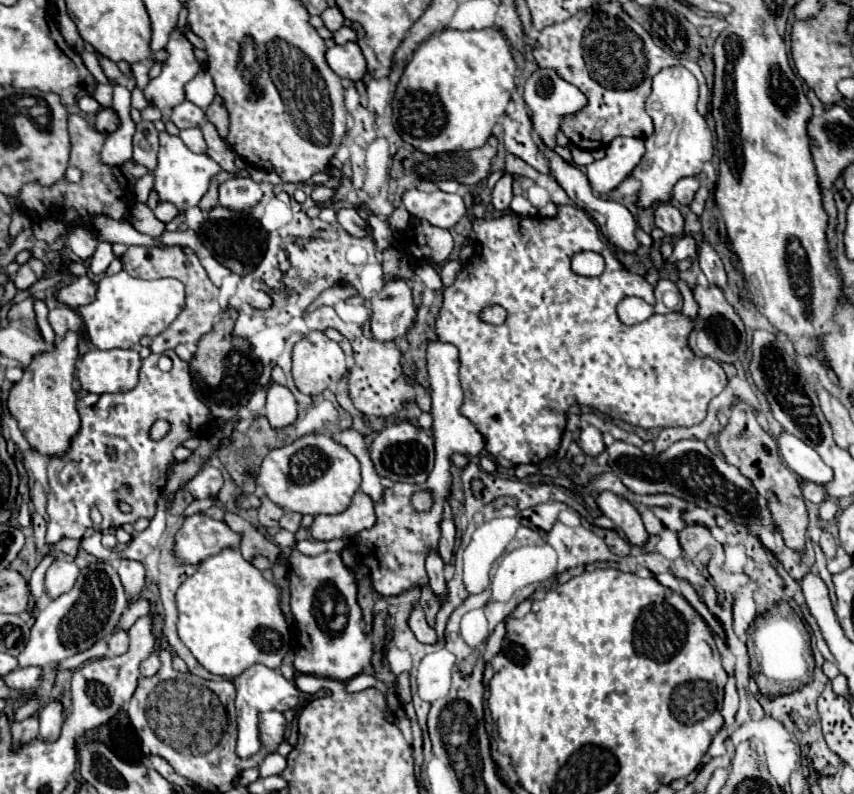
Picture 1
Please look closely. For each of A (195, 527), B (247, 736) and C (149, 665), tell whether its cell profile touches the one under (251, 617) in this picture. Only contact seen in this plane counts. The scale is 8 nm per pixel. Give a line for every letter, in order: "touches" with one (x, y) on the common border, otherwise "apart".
A: touches (217, 552)
B: touches (252, 665)
C: apart

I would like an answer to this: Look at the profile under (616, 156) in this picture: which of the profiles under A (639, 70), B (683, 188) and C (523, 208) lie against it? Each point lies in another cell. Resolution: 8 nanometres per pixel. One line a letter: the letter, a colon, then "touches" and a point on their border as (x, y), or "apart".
A: touches (624, 136)
B: apart
C: apart

